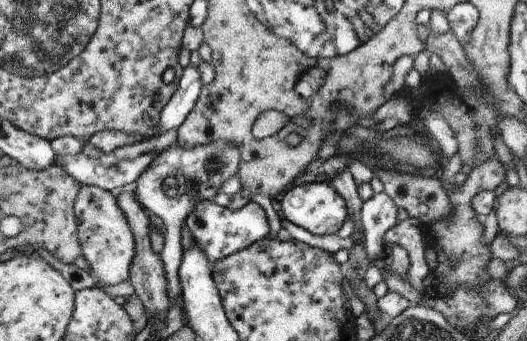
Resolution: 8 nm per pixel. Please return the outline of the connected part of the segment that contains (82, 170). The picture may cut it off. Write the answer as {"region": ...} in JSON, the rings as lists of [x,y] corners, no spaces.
{"region":[[[113,152],[103,153],[99,158],[76,153],[56,155],[54,165],[64,168],[64,172],[81,185],[98,186],[106,192],[114,193],[123,188],[131,188],[155,156],[155,152],[148,152],[134,160],[119,160]]]}

